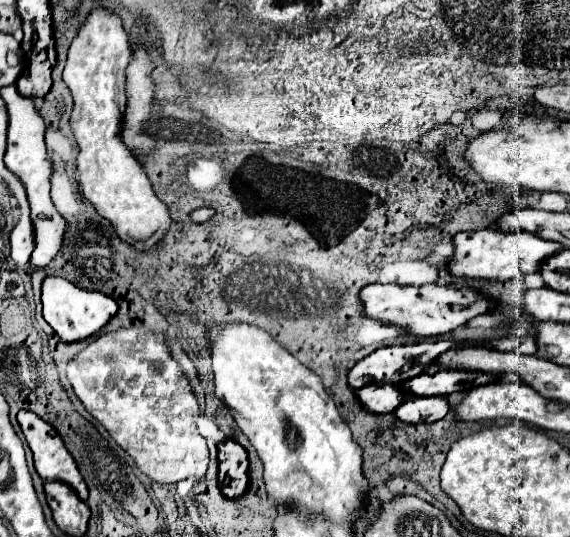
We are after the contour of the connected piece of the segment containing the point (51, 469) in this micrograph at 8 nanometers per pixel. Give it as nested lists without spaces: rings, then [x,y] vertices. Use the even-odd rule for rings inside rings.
[[[21,410],[19,416],[17,416],[17,420],[19,420],[21,430],[23,430],[23,434],[25,434],[25,440],[27,440],[29,448],[31,448],[31,452],[33,452],[33,460],[35,460],[35,468],[37,468],[39,476],[41,476],[43,480],[61,480],[61,482],[67,482],[67,484],[77,492],[77,496],[79,496],[81,500],[87,500],[87,496],[89,496],[87,484],[85,484],[83,476],[79,474],[79,468],[77,468],[77,464],[75,464],[73,456],[69,454],[69,450],[65,448],[65,444],[63,444],[61,436],[57,434],[57,430],[55,430],[51,424],[43,422],[37,414],[33,414],[33,412],[29,412],[29,410]]]

